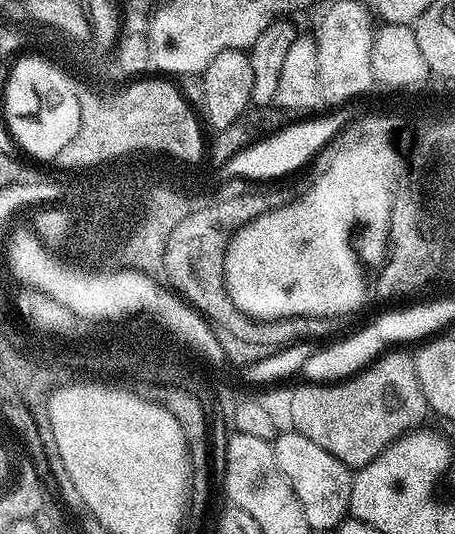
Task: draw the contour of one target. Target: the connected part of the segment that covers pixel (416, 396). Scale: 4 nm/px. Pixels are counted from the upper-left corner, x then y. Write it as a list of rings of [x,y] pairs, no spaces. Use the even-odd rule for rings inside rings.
[[[407,350],[384,351],[362,371],[338,383],[301,383],[289,400],[287,416],[291,419],[290,427],[305,434],[305,438],[312,442],[317,442],[317,446],[329,450],[329,454],[345,462],[347,468],[358,470],[373,462],[373,458],[382,454],[392,442],[405,433],[418,429],[422,425],[419,423],[429,416],[427,399],[417,378],[414,355],[410,351],[403,351]]]

